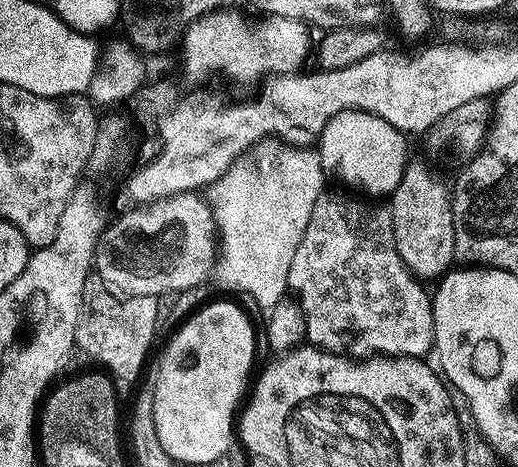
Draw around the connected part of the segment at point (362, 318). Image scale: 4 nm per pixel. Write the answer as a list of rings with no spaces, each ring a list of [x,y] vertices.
[[[324,193],[312,205],[312,217],[308,217],[308,229],[304,229],[304,237],[300,245],[296,245],[296,257],[292,257],[292,269],[288,269],[288,287],[296,293],[298,304],[302,306],[304,321],[306,322],[306,343],[320,347],[323,351],[346,353],[353,345],[358,353],[377,353],[379,355],[413,355],[426,357],[431,354],[434,345],[434,305],[431,292],[425,291],[423,284],[410,274],[404,265],[400,253],[396,249],[396,237],[394,236],[394,218],[390,216],[389,206],[377,207],[377,202],[365,203],[365,198],[353,199],[350,195],[330,195]]]

